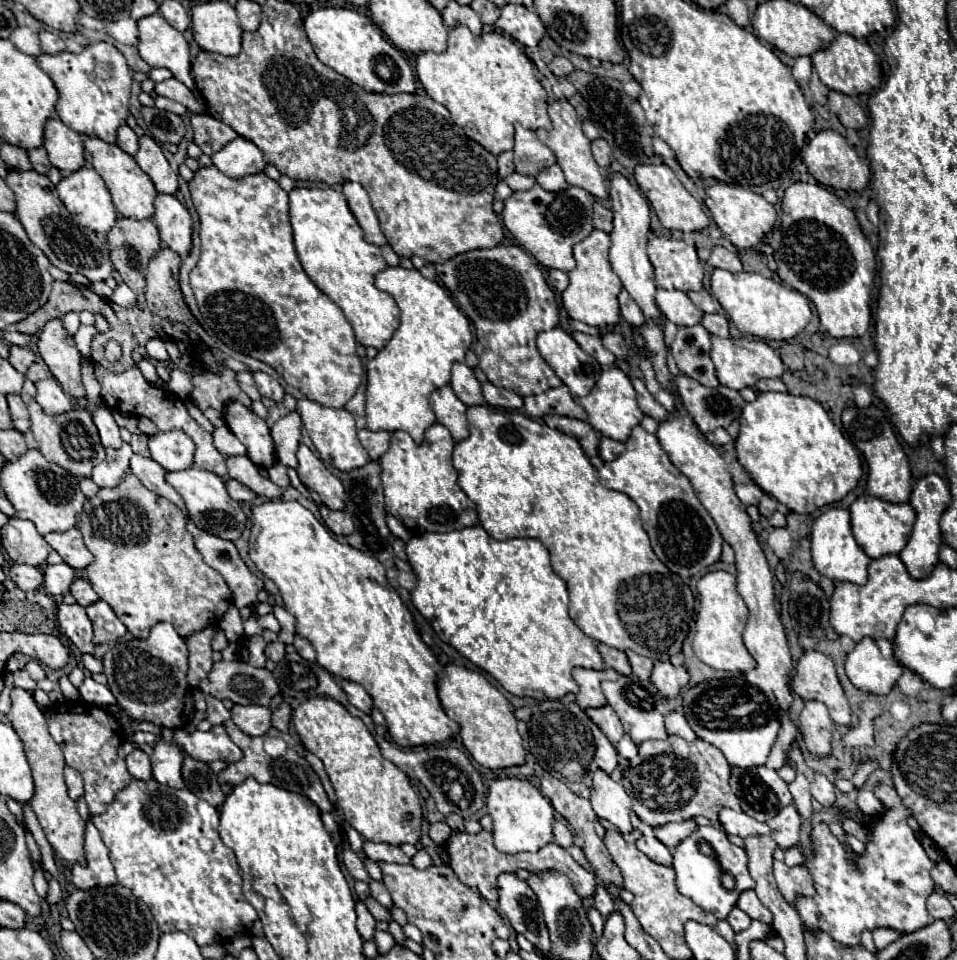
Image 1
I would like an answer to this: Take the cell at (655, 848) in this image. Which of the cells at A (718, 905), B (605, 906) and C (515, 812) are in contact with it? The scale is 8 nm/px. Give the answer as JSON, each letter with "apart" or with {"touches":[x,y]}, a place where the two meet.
{"A":{"touches":[671,857]},"B":"apart","C":"apart"}

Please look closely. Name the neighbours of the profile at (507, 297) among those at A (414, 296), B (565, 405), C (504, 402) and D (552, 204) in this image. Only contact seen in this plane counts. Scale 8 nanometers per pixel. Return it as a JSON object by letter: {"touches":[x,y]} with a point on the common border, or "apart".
{"A":{"touches":[460,310]},"B":{"touches":[542,392]},"C":{"touches":[505,388]},"D":{"touches":[529,253]}}

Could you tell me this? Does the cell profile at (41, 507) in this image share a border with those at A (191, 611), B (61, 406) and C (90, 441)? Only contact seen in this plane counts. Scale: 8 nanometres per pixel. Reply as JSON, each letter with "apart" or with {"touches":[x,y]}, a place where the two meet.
{"A":{"touches":[80,511]},"B":"apart","C":{"touches":[57,464]}}

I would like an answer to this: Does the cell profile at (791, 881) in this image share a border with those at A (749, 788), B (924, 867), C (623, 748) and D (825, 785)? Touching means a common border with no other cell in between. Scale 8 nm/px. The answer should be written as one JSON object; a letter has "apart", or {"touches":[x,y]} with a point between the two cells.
{"A":"apart","B":{"touches":[813,885]},"C":"apart","D":"apart"}

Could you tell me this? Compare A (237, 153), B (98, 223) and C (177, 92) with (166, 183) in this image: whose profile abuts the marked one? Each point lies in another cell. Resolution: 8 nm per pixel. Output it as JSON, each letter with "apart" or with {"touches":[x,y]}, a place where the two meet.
{"A":"apart","B":"apart","C":"apart"}

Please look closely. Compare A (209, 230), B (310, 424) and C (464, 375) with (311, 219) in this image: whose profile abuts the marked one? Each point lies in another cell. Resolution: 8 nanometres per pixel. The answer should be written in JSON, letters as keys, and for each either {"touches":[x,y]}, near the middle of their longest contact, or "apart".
{"A":{"touches":[310,278]},"B":"apart","C":"apart"}

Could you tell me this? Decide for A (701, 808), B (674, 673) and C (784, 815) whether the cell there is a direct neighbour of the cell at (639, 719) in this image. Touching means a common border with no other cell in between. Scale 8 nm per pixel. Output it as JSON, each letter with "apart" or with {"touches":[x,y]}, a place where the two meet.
{"A":{"touches":[654,738]},"B":{"touches":[656,688]},"C":"apart"}

